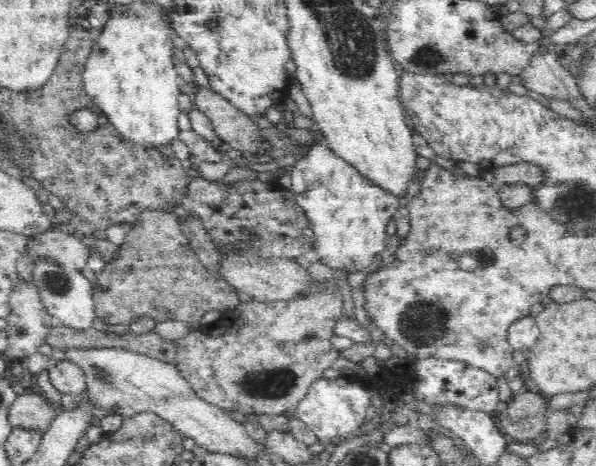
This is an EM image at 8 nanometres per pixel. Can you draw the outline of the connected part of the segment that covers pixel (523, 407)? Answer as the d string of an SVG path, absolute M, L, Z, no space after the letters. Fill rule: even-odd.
M523 383L521 390L498 413L504 434L516 442L537 443L545 427L546 402L543 394L528 390Z

